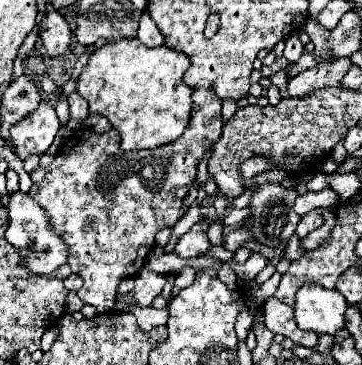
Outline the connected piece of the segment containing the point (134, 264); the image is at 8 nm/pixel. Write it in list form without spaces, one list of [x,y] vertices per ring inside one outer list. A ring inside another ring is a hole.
[[[196,89],[192,99],[194,99],[192,117],[188,127],[184,129],[186,135],[182,135],[180,139],[152,151],[122,151],[116,147],[114,129],[102,135],[96,135],[90,129],[80,129],[76,131],[74,137],[70,135],[64,141],[54,161],[46,167],[42,183],[32,185],[30,189],[30,197],[50,215],[54,231],[70,247],[68,265],[72,267],[72,273],[84,279],[78,297],[86,305],[96,307],[98,313],[114,309],[118,283],[124,277],[136,275],[144,267],[144,259],[154,247],[154,235],[164,227],[174,227],[174,223],[186,213],[184,197],[188,193],[188,185],[196,179],[198,163],[202,161],[206,147],[210,147],[220,139],[222,101],[216,95],[212,95],[212,91],[206,89]]]

